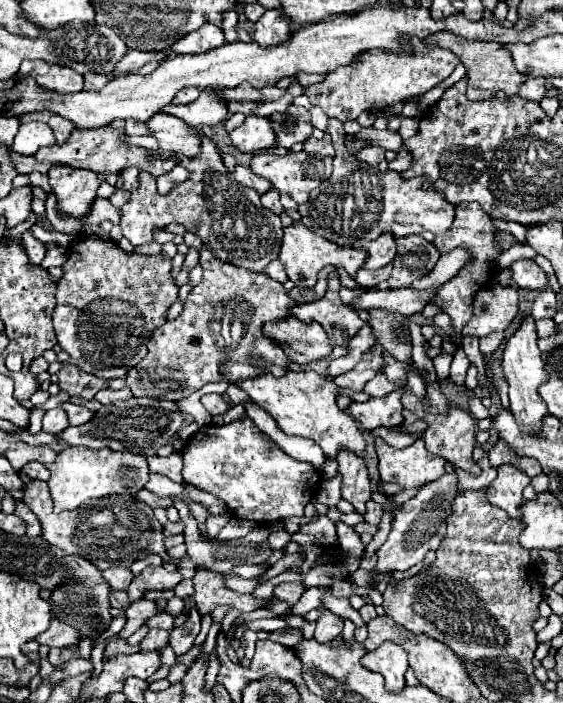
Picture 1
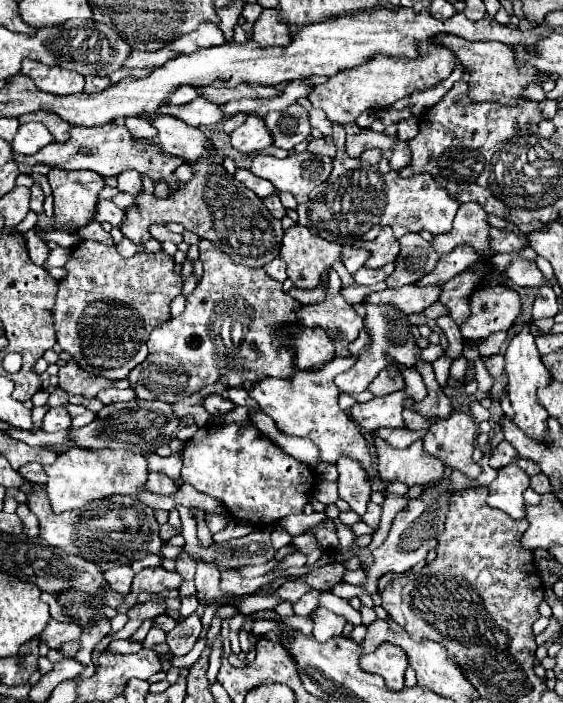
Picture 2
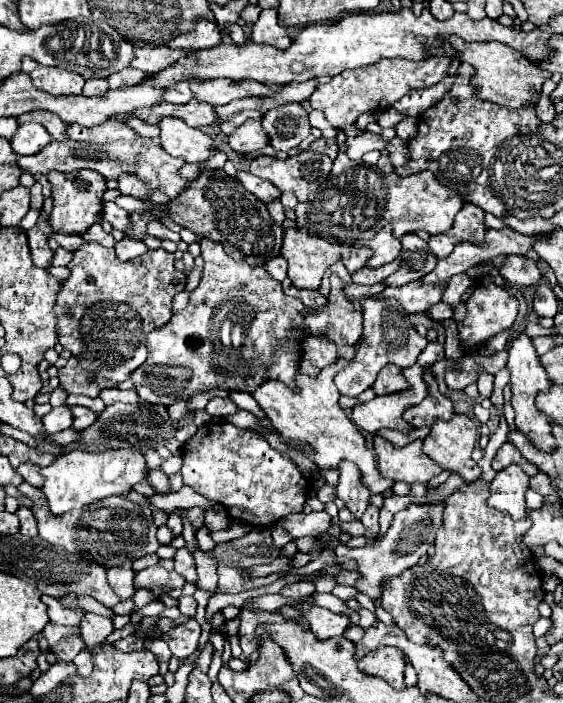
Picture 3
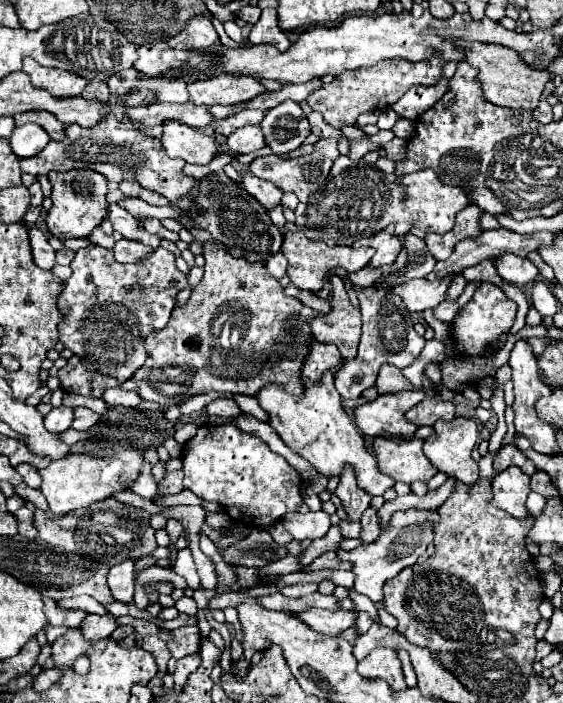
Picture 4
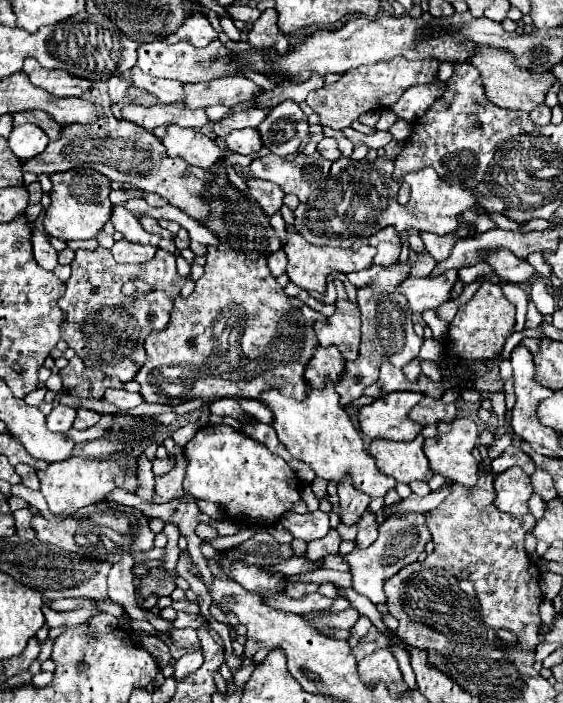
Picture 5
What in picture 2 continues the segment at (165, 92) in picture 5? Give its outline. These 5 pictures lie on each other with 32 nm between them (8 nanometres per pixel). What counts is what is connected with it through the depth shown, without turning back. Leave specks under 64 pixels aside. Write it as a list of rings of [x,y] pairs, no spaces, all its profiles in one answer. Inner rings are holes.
[[[180,86],[178,92],[174,92],[174,94],[170,96],[170,102],[172,102],[172,104],[188,104],[188,102],[192,102],[196,96],[198,96],[198,94],[196,94],[196,88],[192,88],[192,86]]]

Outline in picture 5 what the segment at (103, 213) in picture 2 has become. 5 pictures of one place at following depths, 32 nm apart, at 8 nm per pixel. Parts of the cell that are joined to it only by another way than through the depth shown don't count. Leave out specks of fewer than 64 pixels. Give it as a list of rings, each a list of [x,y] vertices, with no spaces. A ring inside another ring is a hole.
[[[114,206],[110,220],[112,220],[114,228],[116,228],[118,232],[122,232],[124,238],[130,240],[130,242],[138,242],[138,244],[152,244],[154,240],[158,242],[158,236],[148,234],[148,232],[140,226],[138,218],[134,218],[134,214],[128,212],[124,206]]]

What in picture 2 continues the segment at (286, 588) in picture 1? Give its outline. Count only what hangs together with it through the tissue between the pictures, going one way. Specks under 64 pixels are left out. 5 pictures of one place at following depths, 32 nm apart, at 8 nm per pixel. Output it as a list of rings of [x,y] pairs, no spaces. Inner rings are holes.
[[[284,582],[284,584],[276,590],[276,594],[278,594],[282,600],[294,604],[294,602],[296,602],[304,592],[308,592],[308,590],[310,590],[310,586],[306,586],[304,582]]]

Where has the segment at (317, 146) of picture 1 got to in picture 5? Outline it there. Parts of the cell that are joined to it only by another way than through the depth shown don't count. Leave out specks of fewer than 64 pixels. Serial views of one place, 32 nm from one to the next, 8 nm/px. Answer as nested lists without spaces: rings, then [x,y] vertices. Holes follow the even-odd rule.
[[[322,138],[322,142],[318,144],[318,152],[320,152],[324,158],[332,160],[332,162],[334,162],[334,160],[338,160],[338,158],[342,156],[334,138]]]

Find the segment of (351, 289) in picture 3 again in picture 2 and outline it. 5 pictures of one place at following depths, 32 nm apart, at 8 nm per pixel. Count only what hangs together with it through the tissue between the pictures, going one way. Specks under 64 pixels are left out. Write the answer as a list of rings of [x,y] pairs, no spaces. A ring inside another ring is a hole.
[[[354,283],[349,287],[344,287],[341,289],[341,295],[351,305],[360,303],[364,296],[371,294],[372,292],[382,291],[386,288],[386,284],[378,283],[374,286],[364,286]]]

